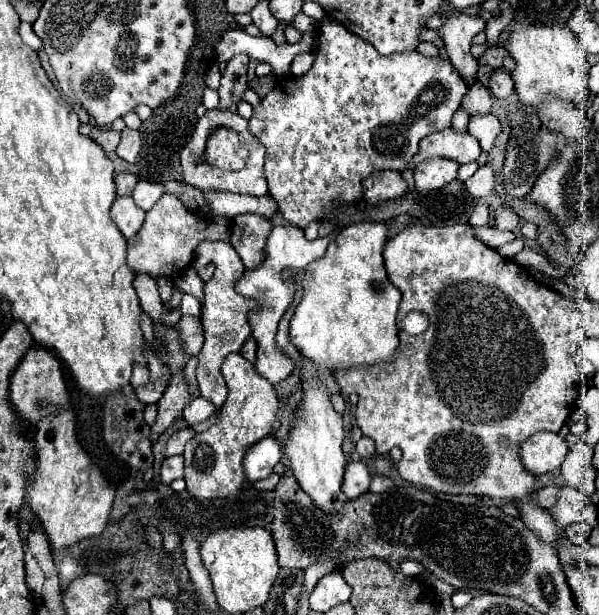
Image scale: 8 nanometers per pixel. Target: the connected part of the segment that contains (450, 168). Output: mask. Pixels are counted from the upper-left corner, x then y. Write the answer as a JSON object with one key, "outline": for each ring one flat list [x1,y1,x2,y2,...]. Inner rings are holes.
{"outline":[[434,157,432,161,424,161,414,169,414,179,416,179,416,191,418,193,430,193,434,189,440,189,444,185,448,185,450,181,456,179,458,173,456,161,448,161,448,159,440,159]]}

